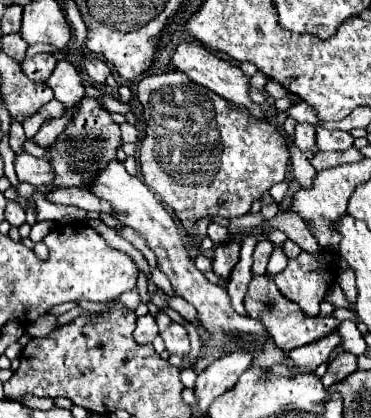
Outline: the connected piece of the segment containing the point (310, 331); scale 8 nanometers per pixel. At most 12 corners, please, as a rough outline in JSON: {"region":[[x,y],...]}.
{"region":[[253,276],[243,298],[273,342],[289,352],[339,330],[309,318],[271,276]]}

